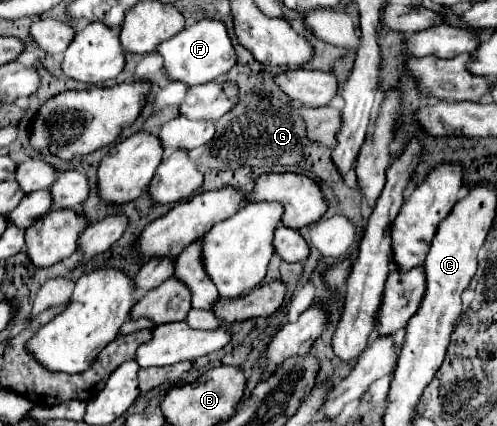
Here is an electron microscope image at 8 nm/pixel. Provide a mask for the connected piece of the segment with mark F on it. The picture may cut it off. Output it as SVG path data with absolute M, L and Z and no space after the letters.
M202 19L194 25L188 25L184 31L174 35L172 39L164 41L156 49L164 57L164 69L174 81L184 81L188 85L200 85L216 81L218 77L226 75L238 61L234 45L230 41L228 29L218 19Z

